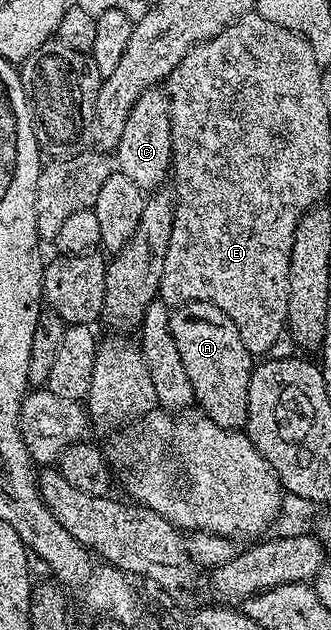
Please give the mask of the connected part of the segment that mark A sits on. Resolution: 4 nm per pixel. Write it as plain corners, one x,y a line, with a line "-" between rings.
184,302
171,310
171,331
173,340
177,340
177,352
181,352
181,364
185,364
185,372
189,376
189,384
193,384
195,402
198,409
206,417
226,430
238,430
247,425
247,401
249,400
249,380
253,369
253,355
245,348
241,340
241,332
237,332
237,324
208,302

